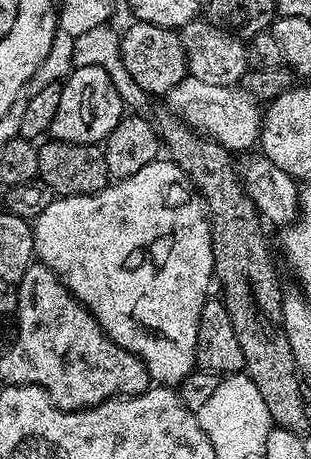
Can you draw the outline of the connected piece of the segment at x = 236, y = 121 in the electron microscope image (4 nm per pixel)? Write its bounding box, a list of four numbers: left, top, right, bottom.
[163,75,262,154]

